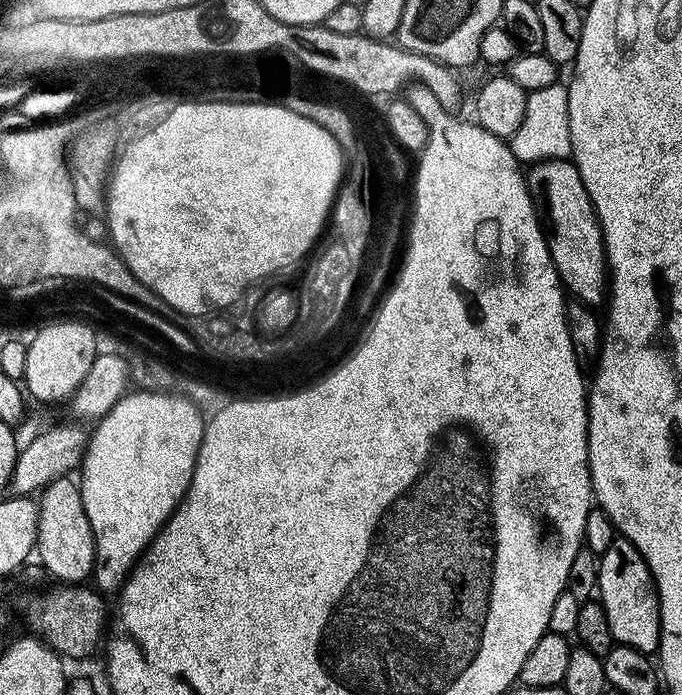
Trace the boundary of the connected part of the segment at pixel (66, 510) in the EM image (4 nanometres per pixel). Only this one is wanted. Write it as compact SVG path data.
M71 475L58 478L43 488L38 496L38 530L35 551L39 563L53 581L64 584L84 584L96 566L96 543L90 530L90 518L82 506L79 483Z

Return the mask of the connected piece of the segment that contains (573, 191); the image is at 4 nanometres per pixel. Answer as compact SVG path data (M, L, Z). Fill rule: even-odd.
M571 159L539 160L527 169L526 179L536 214L544 227L544 236L548 239L550 258L554 262L556 272L560 275L561 285L573 301L586 304L596 310L605 303L610 287L608 256L604 253L604 235L596 217L594 206L590 202L590 194L586 194L586 186L582 186L582 174Z

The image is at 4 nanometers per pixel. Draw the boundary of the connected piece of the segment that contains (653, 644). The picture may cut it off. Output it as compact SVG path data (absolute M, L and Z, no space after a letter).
M616 538L605 553L598 556L600 583L598 600L604 605L616 644L625 644L634 650L652 654L660 646L660 596L648 564L628 540Z

